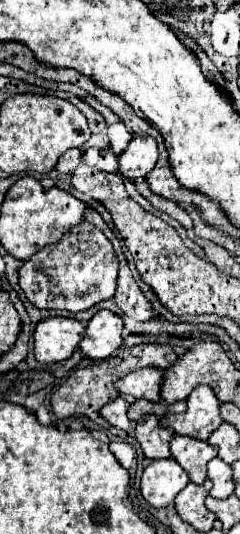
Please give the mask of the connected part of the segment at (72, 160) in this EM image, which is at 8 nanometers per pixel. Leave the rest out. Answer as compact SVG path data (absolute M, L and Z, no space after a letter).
M78 148L66 150L66 152L58 158L56 170L58 170L58 172L68 172L68 174L72 174L72 172L78 168L78 164L80 164L80 156L82 156L82 152L80 152Z

